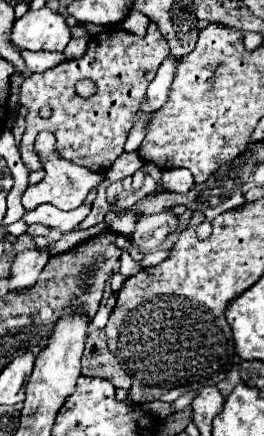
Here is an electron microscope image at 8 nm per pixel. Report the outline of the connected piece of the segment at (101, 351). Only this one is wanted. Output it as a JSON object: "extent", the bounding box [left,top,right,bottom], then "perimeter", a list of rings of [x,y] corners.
{"extent":[82,329,130,389],"perimeter":[[[94,329],[86,337],[86,349],[82,355],[82,375],[106,377],[114,387],[128,389],[130,377],[116,363],[116,357],[106,347],[104,329]]]}

